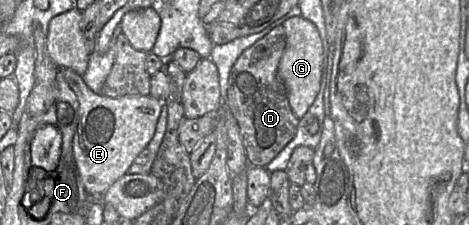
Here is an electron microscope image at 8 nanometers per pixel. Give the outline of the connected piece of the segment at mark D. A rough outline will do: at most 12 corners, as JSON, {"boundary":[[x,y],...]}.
{"boundary":[[277,26],[230,72],[225,103],[248,164],[266,167],[294,138]]}

